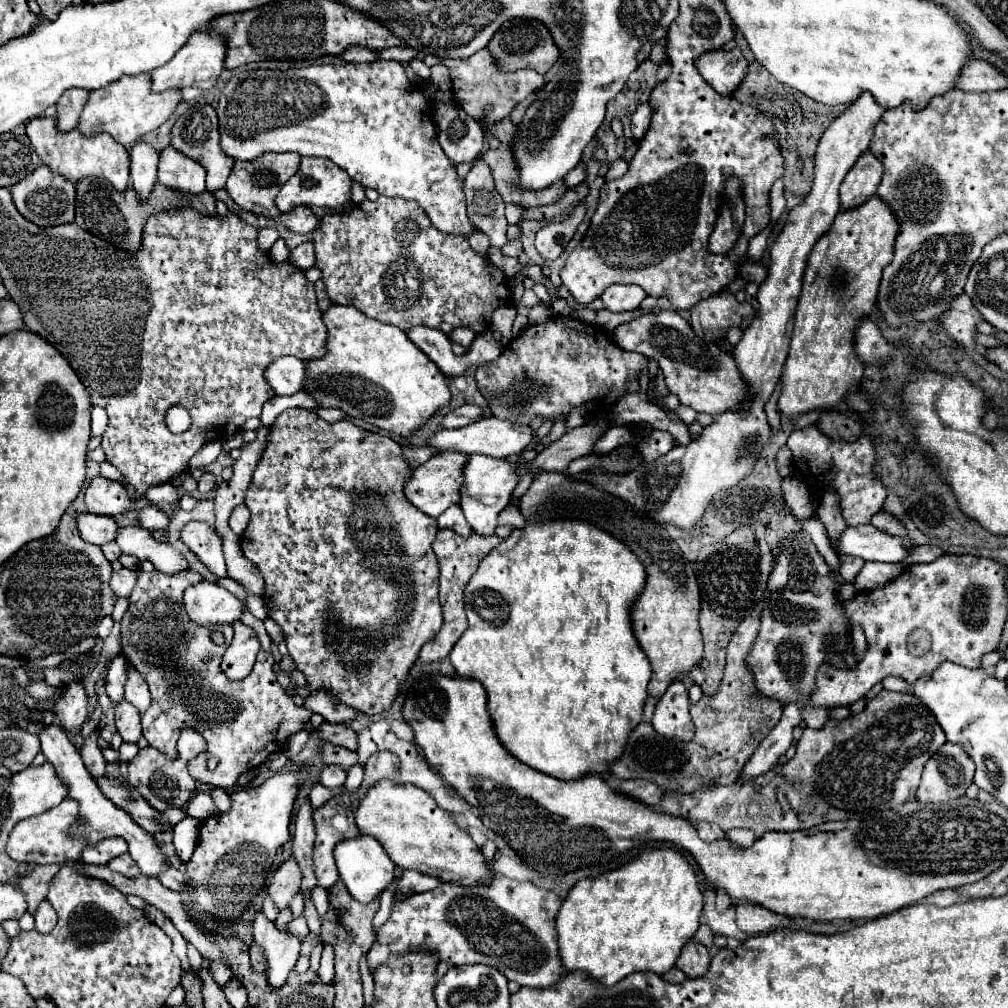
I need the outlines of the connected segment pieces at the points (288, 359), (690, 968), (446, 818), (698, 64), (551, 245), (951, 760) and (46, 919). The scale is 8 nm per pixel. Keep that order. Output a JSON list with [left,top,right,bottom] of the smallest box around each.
[[265,356,305,394],[677,942,711,978],[355,778,493,886],[695,48,747,94],[535,206,585,260],[917,742,975,806],[33,900,57,932]]

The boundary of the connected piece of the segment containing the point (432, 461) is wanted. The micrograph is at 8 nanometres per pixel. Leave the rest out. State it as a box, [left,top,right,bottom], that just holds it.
[403,454,465,518]

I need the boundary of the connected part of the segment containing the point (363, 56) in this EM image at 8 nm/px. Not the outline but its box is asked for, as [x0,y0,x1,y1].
[341,46,377,62]

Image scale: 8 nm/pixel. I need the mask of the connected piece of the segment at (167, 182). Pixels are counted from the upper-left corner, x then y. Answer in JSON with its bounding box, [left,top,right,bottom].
[159,146,205,194]

